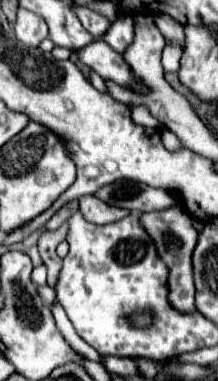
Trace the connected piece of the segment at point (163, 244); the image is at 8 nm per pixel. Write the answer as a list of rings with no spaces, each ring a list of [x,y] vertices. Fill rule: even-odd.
[[[182,205],[176,207],[168,207],[164,211],[150,211],[150,213],[142,213],[140,215],[140,225],[144,227],[144,231],[148,231],[150,239],[156,243],[156,253],[160,255],[160,259],[166,263],[168,267],[168,303],[182,313],[194,313],[196,305],[194,305],[194,277],[192,277],[192,251],[196,247],[196,239],[198,239],[198,231],[192,227],[190,223],[190,215],[188,211],[184,211]]]

